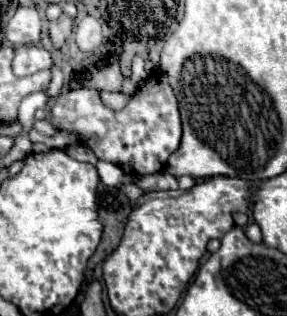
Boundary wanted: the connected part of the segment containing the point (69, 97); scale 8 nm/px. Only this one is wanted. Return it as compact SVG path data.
M162 75L162 83L158 77L150 77L122 111L104 107L96 89L68 91L56 99L50 111L50 123L56 129L78 133L80 141L86 143L98 159L114 163L130 175L162 171L168 157L178 149L182 137L178 101L166 75Z

